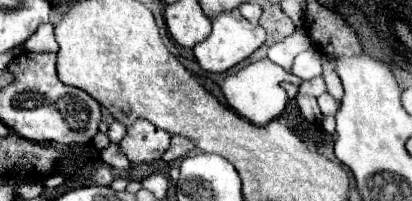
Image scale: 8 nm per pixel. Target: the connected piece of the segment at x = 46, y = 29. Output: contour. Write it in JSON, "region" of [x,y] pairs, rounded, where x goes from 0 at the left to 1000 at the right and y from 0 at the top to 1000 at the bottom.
{"region":[[[102,119],[83,179],[58,219],[68,259],[141,259],[141,219],[131,189],[131,119]]]}

